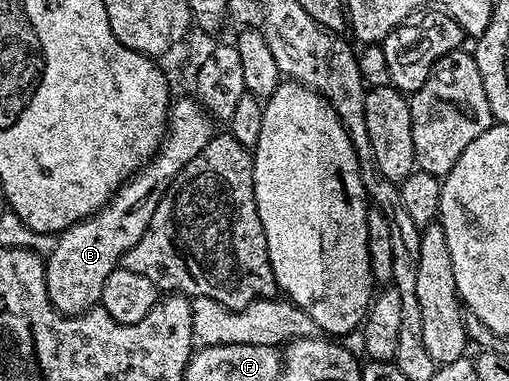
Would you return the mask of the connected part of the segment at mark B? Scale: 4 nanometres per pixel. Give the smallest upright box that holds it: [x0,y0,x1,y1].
[45,98,216,315]

